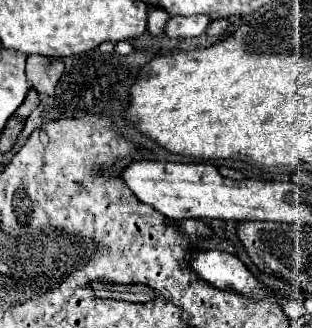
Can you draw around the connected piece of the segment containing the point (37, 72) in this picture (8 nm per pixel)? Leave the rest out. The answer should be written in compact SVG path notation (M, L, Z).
M27 56L27 80L39 94L53 94L57 80L63 74L61 58L45 58L45 56Z

